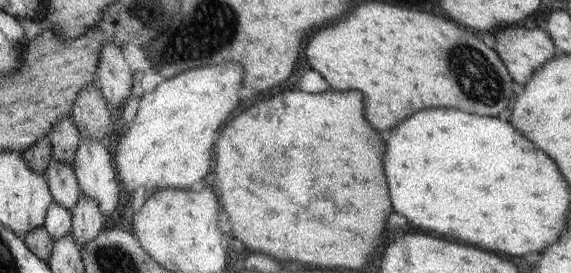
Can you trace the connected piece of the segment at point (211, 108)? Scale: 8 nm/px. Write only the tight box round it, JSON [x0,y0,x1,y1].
[114,64,242,192]

